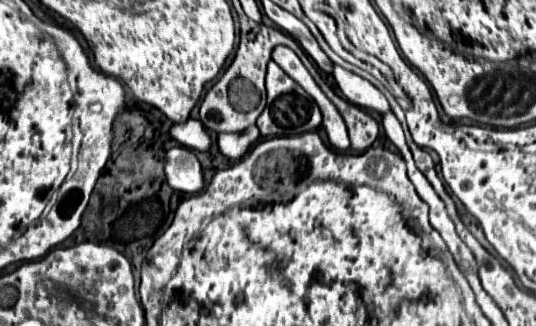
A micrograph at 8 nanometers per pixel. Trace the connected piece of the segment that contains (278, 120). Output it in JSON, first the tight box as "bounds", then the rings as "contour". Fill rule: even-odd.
{"bounds":[256,63,322,137],"contour":[[[268,63],[268,75],[266,75],[266,91],[268,91],[268,103],[262,115],[258,117],[256,125],[264,137],[276,137],[276,135],[300,135],[308,133],[320,127],[322,113],[316,105],[316,101],[286,73],[274,63]]]}

